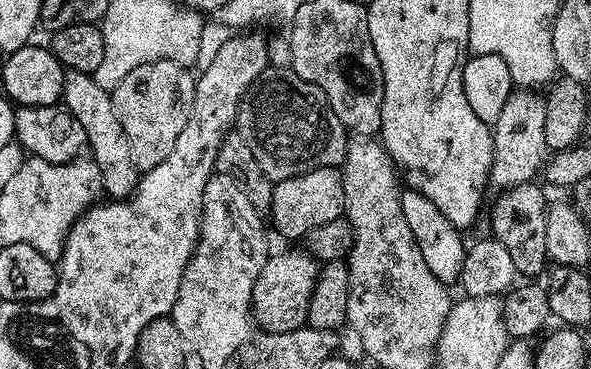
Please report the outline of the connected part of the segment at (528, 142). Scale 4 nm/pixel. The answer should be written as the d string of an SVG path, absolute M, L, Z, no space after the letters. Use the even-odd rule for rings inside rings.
M515 89L493 124L493 161L490 186L495 189L516 187L532 182L542 172L549 152L545 145L545 98L535 89Z

